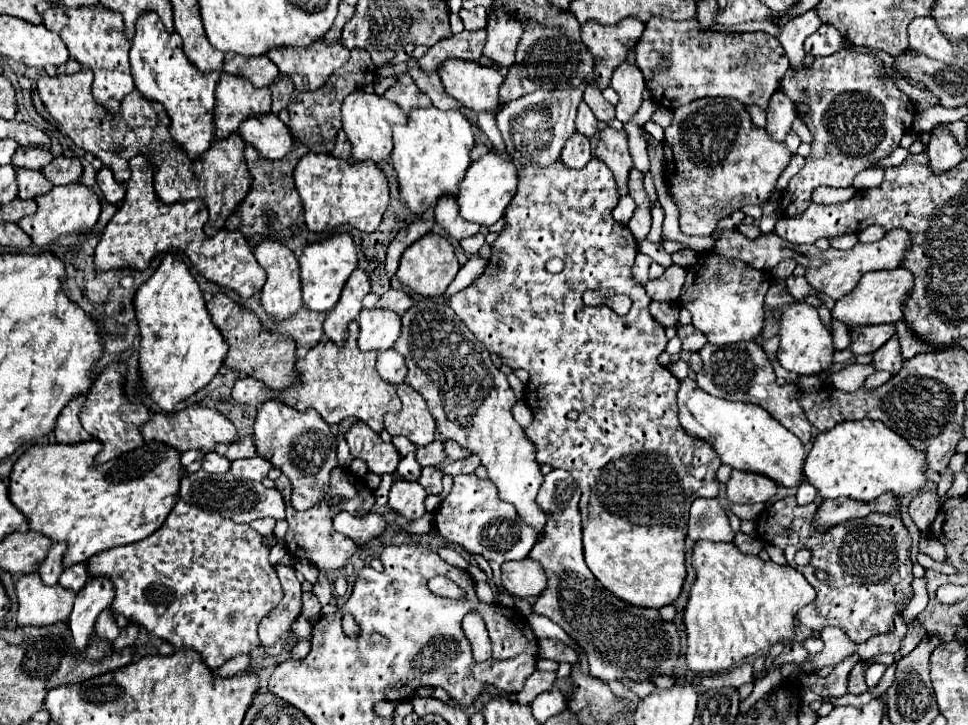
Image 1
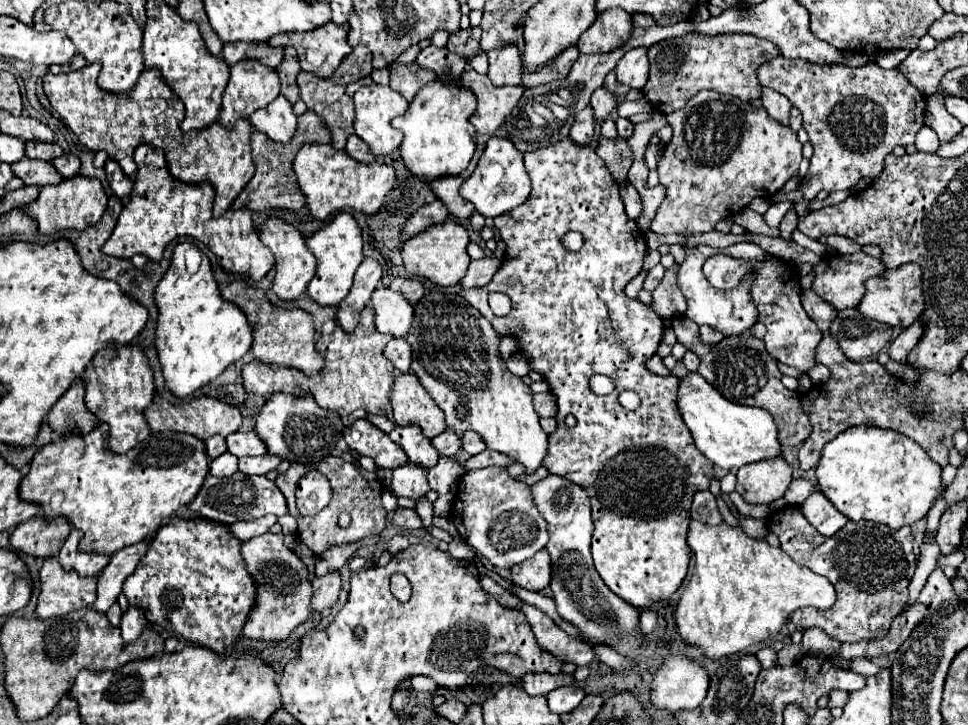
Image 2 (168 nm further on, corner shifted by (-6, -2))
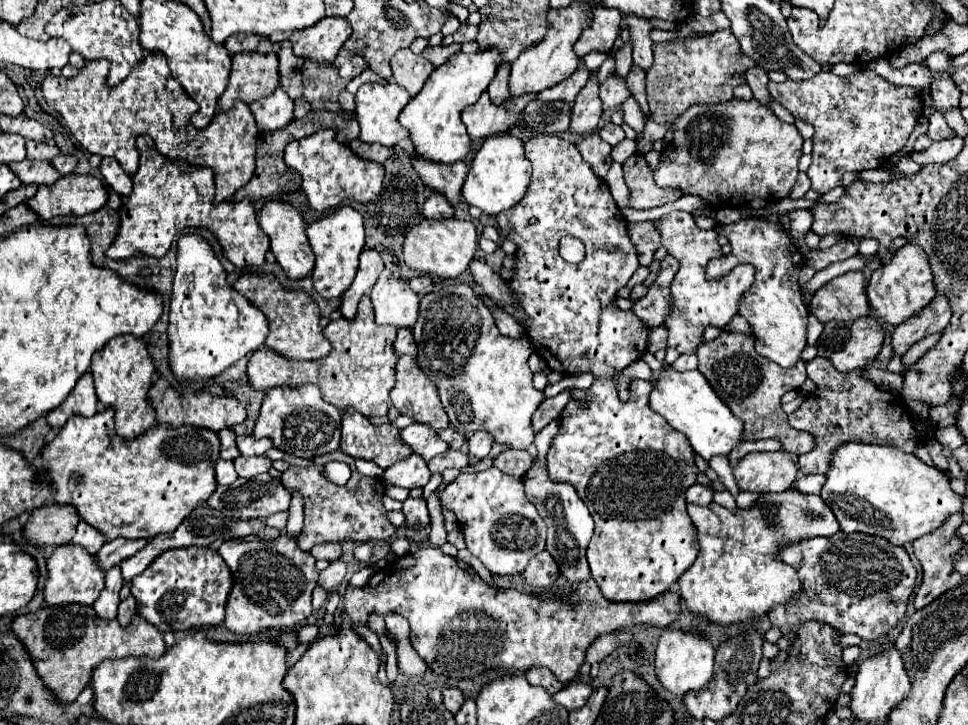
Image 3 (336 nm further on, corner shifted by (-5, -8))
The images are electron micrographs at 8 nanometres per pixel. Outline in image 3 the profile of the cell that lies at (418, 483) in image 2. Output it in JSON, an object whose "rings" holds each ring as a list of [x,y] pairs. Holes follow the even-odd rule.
{"rings":[[[410,455],[402,459],[402,463],[396,463],[394,467],[388,467],[384,471],[384,483],[404,489],[418,489],[424,487],[430,481],[430,471],[426,461],[420,455]]]}

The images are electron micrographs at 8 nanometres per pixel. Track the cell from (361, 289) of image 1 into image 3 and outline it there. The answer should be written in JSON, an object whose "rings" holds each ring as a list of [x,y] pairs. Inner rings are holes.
{"rings":[[[374,249],[362,251],[358,275],[356,275],[354,283],[346,289],[346,293],[342,295],[342,301],[340,301],[340,313],[344,319],[356,317],[356,307],[358,307],[360,299],[374,287],[382,269],[384,269],[384,263],[382,263],[378,251],[374,251]]]}

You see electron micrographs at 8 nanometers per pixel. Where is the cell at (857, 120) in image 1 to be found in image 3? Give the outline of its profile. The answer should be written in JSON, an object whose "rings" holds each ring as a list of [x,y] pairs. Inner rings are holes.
{"rings":[[[868,69],[848,77],[820,71],[806,81],[770,81],[768,91],[772,99],[784,105],[794,117],[800,117],[814,127],[814,161],[808,169],[808,177],[812,181],[812,189],[820,195],[838,187],[844,173],[882,167],[884,161],[906,145],[924,109],[916,89],[886,83]]]}

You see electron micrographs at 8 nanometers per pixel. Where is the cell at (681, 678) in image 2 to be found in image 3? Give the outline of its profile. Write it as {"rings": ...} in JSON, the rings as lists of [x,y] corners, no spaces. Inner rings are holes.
{"rings":[[[664,631],[656,647],[656,677],[666,691],[674,697],[684,697],[690,691],[700,691],[712,679],[712,665],[714,665],[714,649],[708,639],[698,635],[688,635],[682,631]]]}

